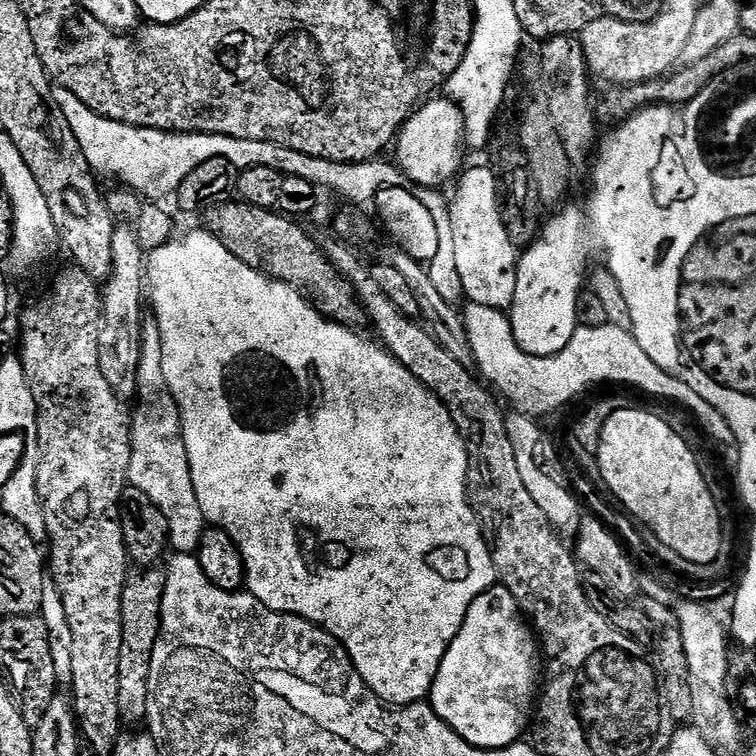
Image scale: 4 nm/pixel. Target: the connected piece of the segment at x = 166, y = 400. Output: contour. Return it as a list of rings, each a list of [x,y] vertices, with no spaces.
[[[148,314],[144,318],[142,330],[142,354],[138,362],[136,375],[136,394],[134,405],[136,413],[131,413],[130,427],[132,429],[132,453],[130,454],[130,470],[128,484],[142,490],[158,510],[162,510],[166,522],[170,526],[168,542],[171,551],[176,554],[196,554],[200,551],[200,543],[204,537],[206,521],[202,514],[202,506],[198,506],[198,494],[194,494],[194,478],[190,474],[190,462],[186,454],[184,427],[180,424],[180,408],[168,388],[166,376],[162,374],[162,338],[158,330],[156,317]]]

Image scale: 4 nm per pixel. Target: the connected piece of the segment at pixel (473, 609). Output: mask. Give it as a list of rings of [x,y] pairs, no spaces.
[[[493,586],[486,589],[482,595],[478,598],[474,598],[474,602],[470,606],[470,610],[466,614],[466,618],[462,622],[462,626],[458,630],[454,642],[446,650],[446,654],[442,658],[442,666],[434,678],[430,693],[432,709],[436,711],[438,718],[442,718],[442,722],[446,722],[463,740],[470,742],[476,748],[508,748],[523,737],[520,735],[523,734],[524,727],[526,727],[526,732],[530,724],[530,717],[534,712],[534,701],[538,696],[538,680],[536,684],[536,656],[538,660],[537,637],[534,635],[533,629],[530,627],[529,621],[526,619],[524,613],[520,611],[514,594],[510,594],[510,590],[506,590],[503,586]]]

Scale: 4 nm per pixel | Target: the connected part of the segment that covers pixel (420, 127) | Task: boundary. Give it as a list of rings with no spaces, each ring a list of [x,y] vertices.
[[[441,98],[441,100],[432,100],[429,104],[427,102],[421,103],[405,120],[403,128],[400,129],[394,141],[394,149],[396,148],[394,160],[413,185],[439,189],[447,180],[452,182],[457,179],[462,168],[460,148],[464,147],[464,119],[460,113],[460,107],[447,98]]]

